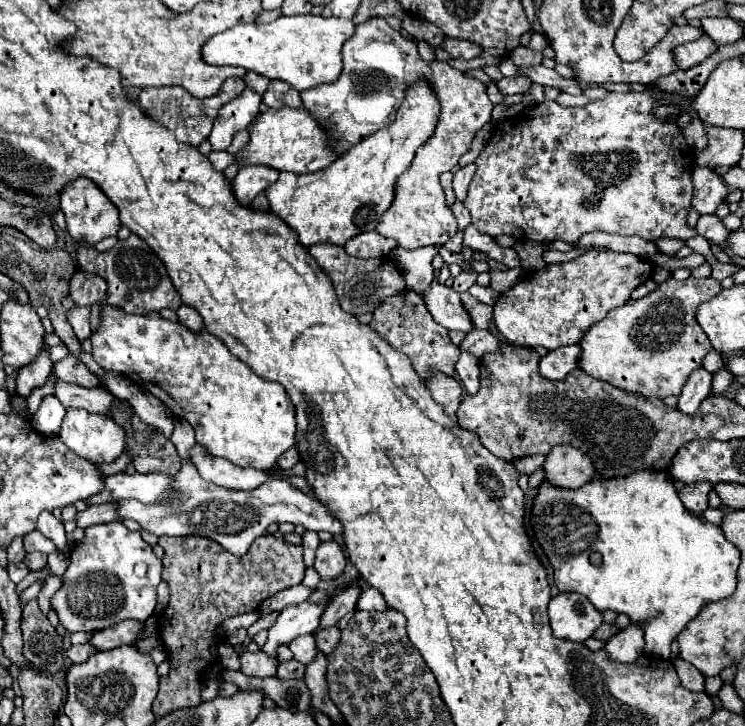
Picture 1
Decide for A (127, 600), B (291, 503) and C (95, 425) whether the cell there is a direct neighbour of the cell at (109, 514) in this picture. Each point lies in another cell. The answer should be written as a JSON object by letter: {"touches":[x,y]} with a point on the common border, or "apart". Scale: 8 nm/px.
{"A":{"touches":[102,522]},"B":{"touches":[117,510]},"C":"apart"}

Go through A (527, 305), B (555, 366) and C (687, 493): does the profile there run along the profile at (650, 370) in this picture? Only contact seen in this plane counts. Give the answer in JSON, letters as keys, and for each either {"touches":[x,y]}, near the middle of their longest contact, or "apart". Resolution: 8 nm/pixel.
{"A":{"touches":[602,319]},"B":{"touches":[579,355]},"C":"apart"}

